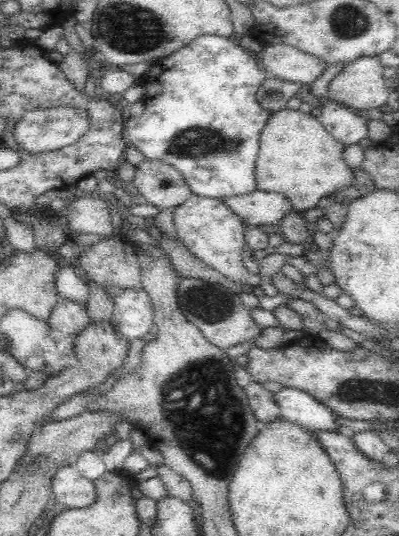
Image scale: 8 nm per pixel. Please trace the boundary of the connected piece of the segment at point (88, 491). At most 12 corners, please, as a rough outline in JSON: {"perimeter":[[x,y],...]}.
{"perimeter":[[76,465],[53,473],[55,503],[83,508],[95,500],[95,487]]}

